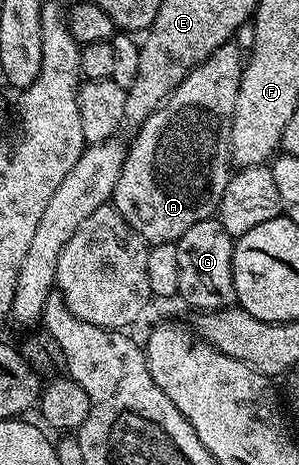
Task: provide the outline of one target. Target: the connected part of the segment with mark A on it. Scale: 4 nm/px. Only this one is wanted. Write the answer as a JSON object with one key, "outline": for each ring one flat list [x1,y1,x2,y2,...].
{"outline":[[227,43,211,57,195,65,194,70,170,92,143,125,137,126,134,142,129,142,126,161,114,188,114,210,150,245,176,243,192,223,209,221,217,214,224,187,230,182,232,162,229,137,232,131,233,105,236,103,244,64,244,53]]}

